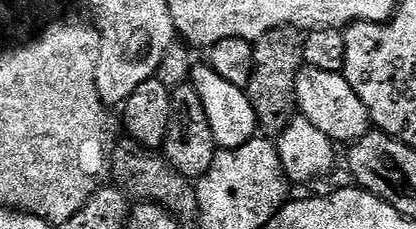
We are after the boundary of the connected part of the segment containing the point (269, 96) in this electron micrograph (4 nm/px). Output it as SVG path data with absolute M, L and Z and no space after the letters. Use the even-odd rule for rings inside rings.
M273 28L253 44L253 73L247 93L254 107L258 129L266 137L276 138L292 122L297 112L295 82L303 67L301 59L302 37L292 28Z

